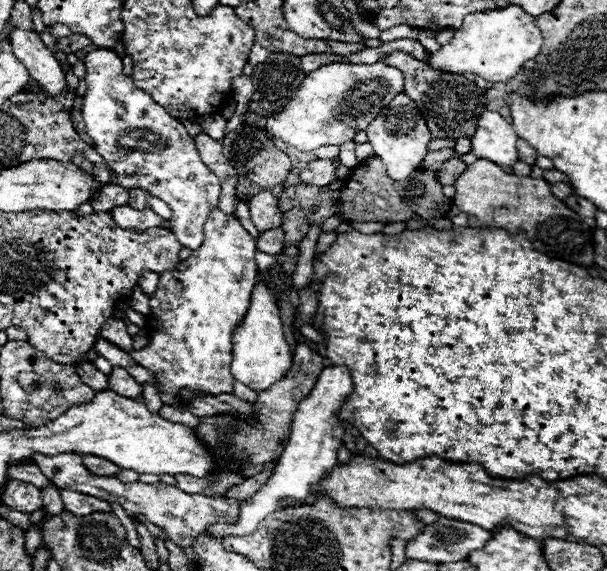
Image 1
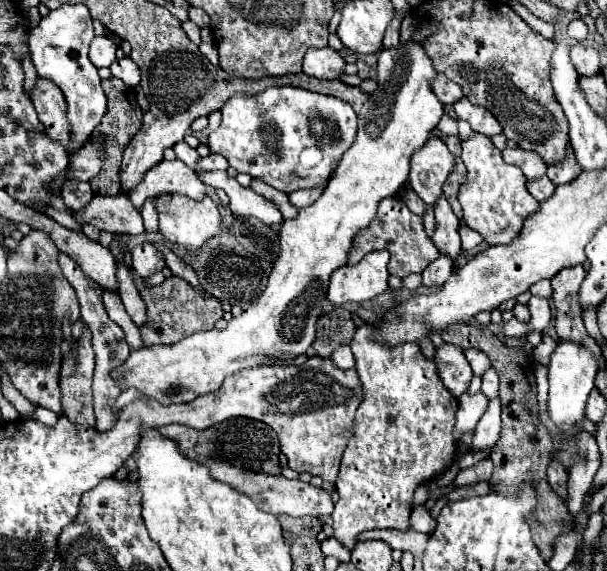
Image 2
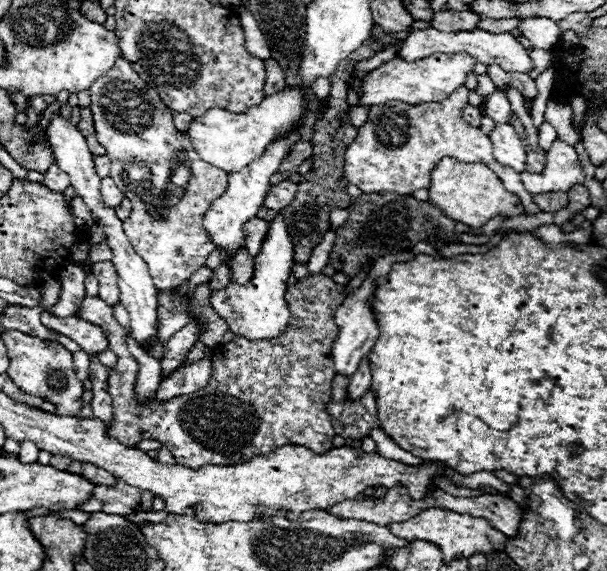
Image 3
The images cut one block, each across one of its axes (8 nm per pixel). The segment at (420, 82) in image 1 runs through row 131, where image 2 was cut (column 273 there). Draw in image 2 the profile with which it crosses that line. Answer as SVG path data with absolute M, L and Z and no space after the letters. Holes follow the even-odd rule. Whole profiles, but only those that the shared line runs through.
M232 418L210 426L206 430L196 430L182 424L162 426L160 432L180 444L180 450L196 462L226 462L238 468L246 468L248 472L264 472L264 474L282 474L280 472L280 442L276 432L264 422L252 418Z

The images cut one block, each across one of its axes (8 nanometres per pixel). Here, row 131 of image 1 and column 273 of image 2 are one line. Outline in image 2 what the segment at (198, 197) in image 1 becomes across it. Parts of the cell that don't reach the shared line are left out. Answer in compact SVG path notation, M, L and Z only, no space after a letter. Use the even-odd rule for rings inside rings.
M274 86L260 94L234 94L220 112L222 124L208 136L210 152L224 156L236 172L262 178L284 194L324 186L356 136L356 112L350 104L294 86ZM308 148L310 162L302 164L302 154Z

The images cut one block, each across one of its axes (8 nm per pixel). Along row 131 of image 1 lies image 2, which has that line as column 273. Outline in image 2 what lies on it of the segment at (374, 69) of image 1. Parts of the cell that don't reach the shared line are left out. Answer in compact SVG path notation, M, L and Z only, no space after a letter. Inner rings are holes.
M408 40L400 42L398 46L384 48L378 58L378 88L370 94L370 100L362 106L358 114L358 134L354 144L344 152L334 176L328 182L324 194L312 204L298 212L294 220L284 220L280 228L280 252L274 260L268 286L262 296L240 316L232 318L224 330L212 328L204 332L196 332L186 336L176 344L154 344L144 346L140 350L130 352L128 360L120 364L112 372L112 378L118 382L122 390L134 386L144 392L148 398L158 400L160 404L186 404L194 402L198 396L214 394L226 380L226 376L238 374L244 368L266 366L268 360L292 360L312 346L316 336L316 320L322 314L322 302L328 292L328 278L330 274L346 264L350 244L362 228L366 228L372 218L376 216L380 200L394 196L408 180L410 158L416 150L420 150L430 132L438 126L440 118L444 116L444 104L434 96L430 84L438 76L434 62L426 56L426 50L420 42Z

